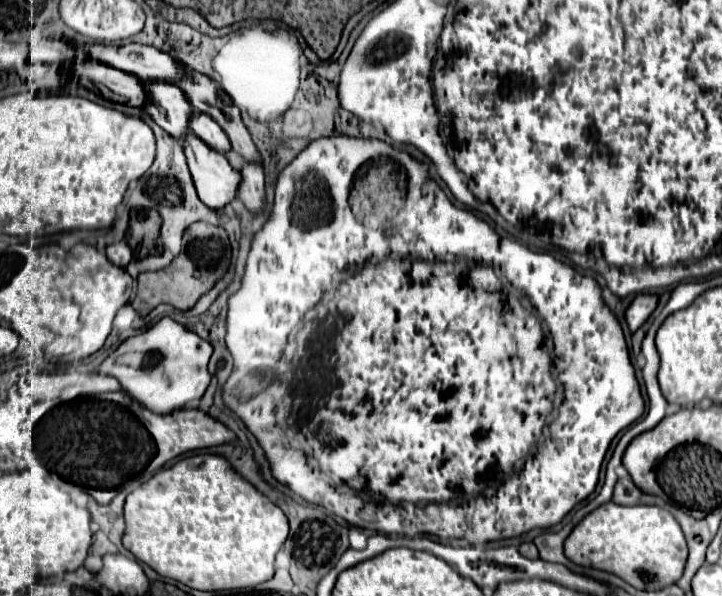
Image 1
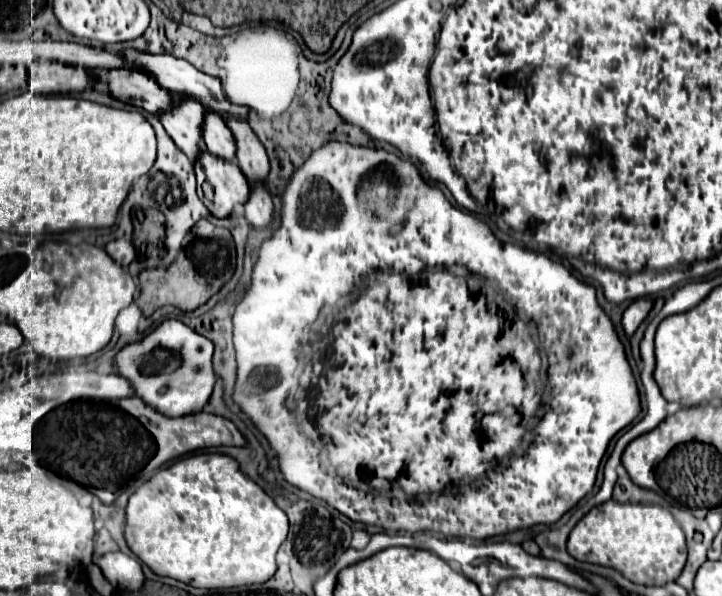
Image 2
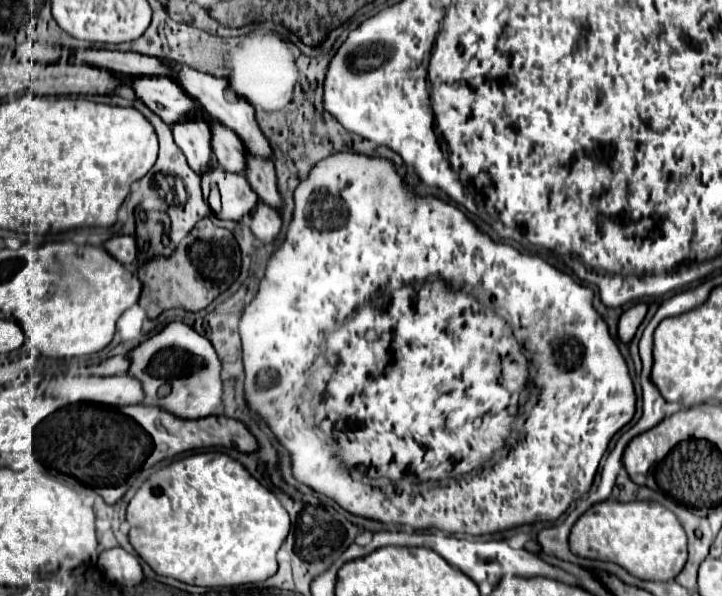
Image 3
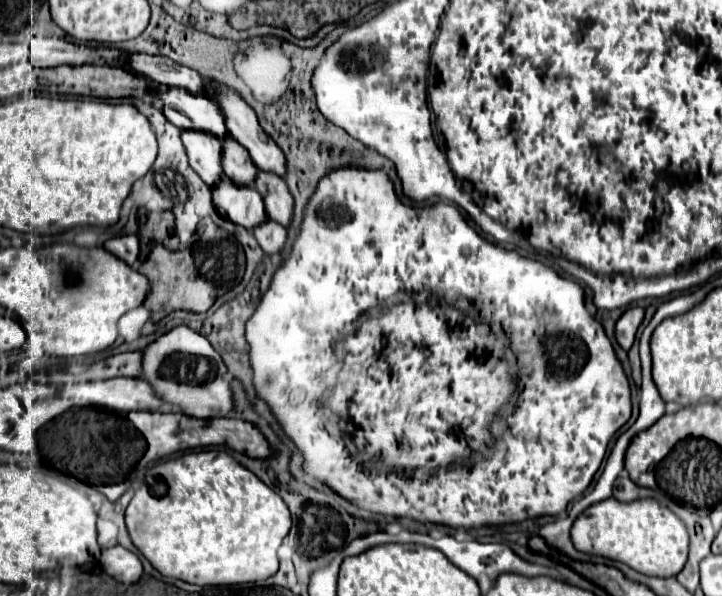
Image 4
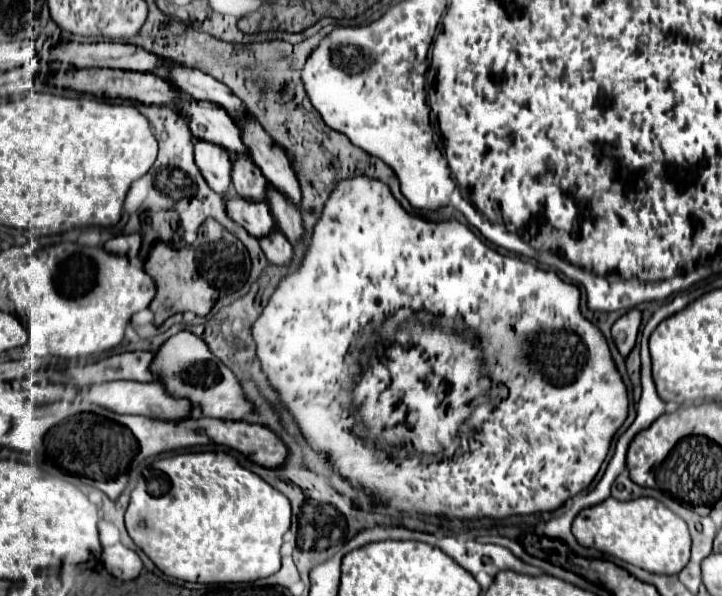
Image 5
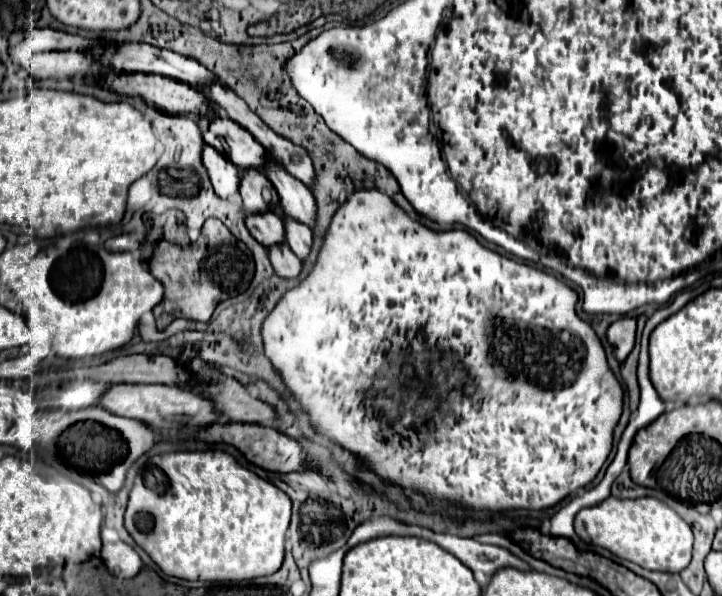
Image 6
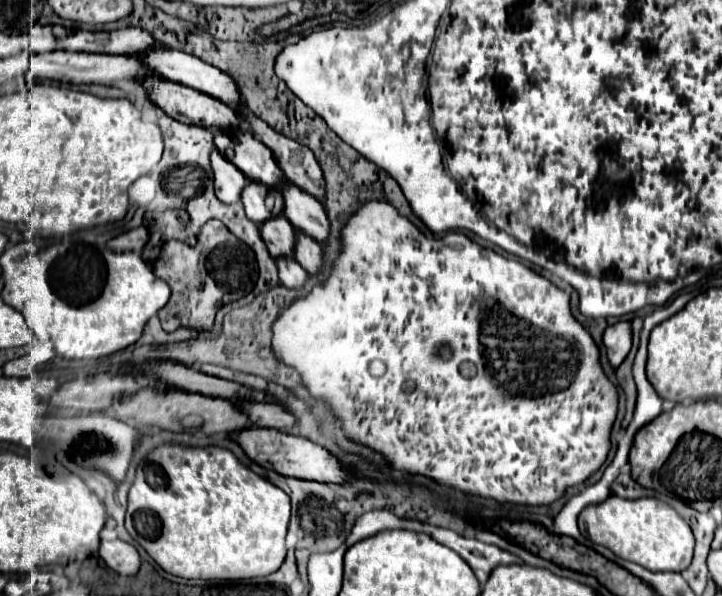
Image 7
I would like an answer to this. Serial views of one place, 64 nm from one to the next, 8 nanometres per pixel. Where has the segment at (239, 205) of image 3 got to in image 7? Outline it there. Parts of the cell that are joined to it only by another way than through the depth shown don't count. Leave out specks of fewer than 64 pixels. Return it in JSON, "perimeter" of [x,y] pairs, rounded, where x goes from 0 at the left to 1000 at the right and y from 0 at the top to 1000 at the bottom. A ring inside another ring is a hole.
{"perimeter":[[[377,366],[377,372],[366,372],[366,379],[357,379],[366,409],[371,423],[382,430],[404,430],[407,426],[407,379],[396,366]]]}

